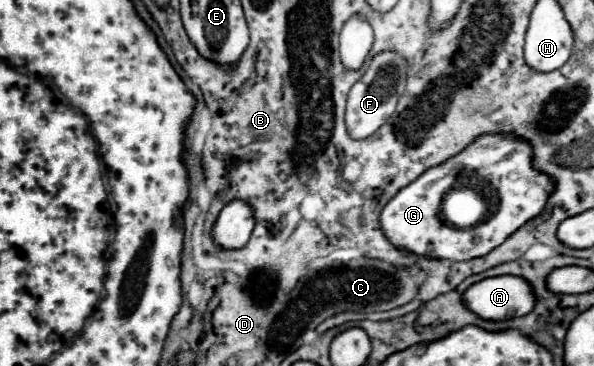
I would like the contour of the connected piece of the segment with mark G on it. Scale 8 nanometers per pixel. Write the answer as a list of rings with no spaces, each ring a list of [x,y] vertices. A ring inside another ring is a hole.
[[[483,133],[461,153],[427,169],[421,177],[403,187],[385,205],[381,225],[389,241],[405,251],[423,257],[469,261],[487,255],[521,225],[537,217],[545,209],[553,189],[555,181],[547,173],[541,173],[533,167],[533,147],[527,139],[511,133]],[[453,187],[469,187],[483,197],[487,203],[483,223],[457,229],[439,219],[443,195]]]

